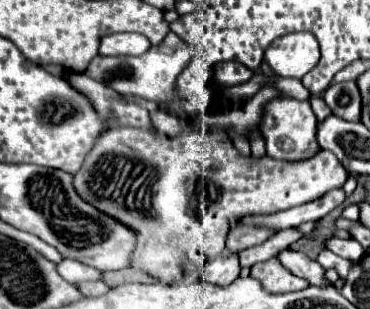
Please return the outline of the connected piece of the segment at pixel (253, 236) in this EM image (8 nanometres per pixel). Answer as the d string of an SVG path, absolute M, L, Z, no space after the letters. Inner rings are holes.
M237 226L229 232L227 238L227 248L231 252L239 252L243 248L263 244L275 234L275 230L263 230L263 226Z

